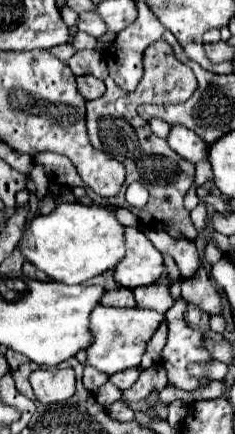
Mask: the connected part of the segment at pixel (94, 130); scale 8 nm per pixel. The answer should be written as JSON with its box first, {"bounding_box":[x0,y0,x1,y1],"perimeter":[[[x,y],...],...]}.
{"bounding_box":[87,77,197,239],"perimeter":[[[111,77],[105,79],[107,91],[103,97],[87,101],[87,135],[89,141],[95,149],[113,155],[117,161],[121,161],[127,169],[127,179],[125,179],[125,187],[133,181],[139,181],[143,185],[147,185],[149,191],[149,201],[145,207],[135,209],[129,203],[125,203],[125,191],[121,191],[117,197],[113,199],[103,199],[97,193],[89,191],[89,197],[99,203],[99,205],[117,205],[117,207],[127,207],[143,227],[147,229],[163,229],[167,231],[171,237],[177,239],[195,239],[197,229],[191,223],[189,211],[183,205],[183,197],[189,191],[189,187],[195,181],[195,165],[191,161],[185,161],[181,155],[177,155],[165,139],[157,137],[149,123],[137,115],[137,97],[135,93],[123,93],[113,81]]]}

